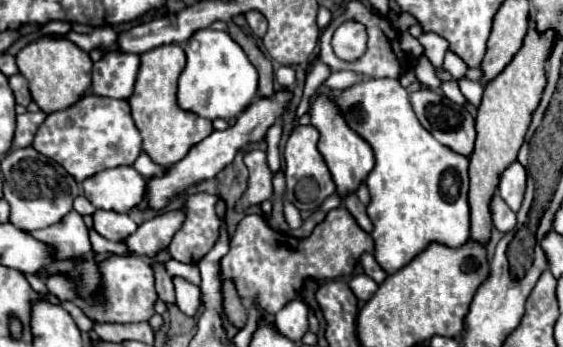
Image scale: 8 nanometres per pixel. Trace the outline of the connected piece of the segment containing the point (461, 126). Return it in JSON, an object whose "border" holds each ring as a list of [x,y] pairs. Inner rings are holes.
{"border":[[[421,88],[417,92],[411,94],[411,104],[413,104],[413,110],[419,118],[419,122],[423,124],[423,128],[427,128],[443,146],[451,148],[453,152],[461,154],[461,156],[471,156],[473,152],[473,146],[475,146],[475,118],[459,104],[451,102],[449,98],[429,90],[429,88]]]}

